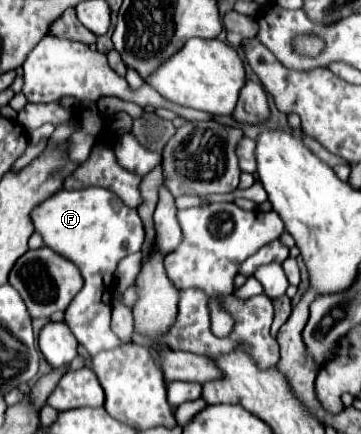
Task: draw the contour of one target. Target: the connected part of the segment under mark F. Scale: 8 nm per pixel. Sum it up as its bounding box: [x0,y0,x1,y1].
[32,186,144,356]

